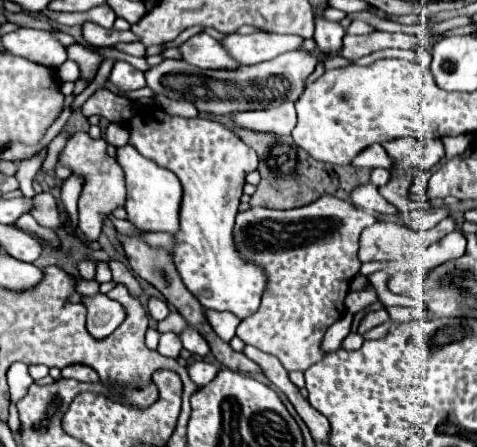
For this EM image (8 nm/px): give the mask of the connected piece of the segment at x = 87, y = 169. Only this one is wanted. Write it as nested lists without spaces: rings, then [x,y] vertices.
[[[76,133],[72,139],[68,139],[64,151],[60,153],[58,159],[60,165],[70,167],[76,175],[86,177],[82,195],[80,195],[80,219],[78,219],[78,229],[82,231],[82,235],[86,237],[88,243],[98,241],[98,235],[102,231],[102,219],[112,213],[116,207],[124,205],[124,195],[126,195],[126,187],[124,187],[124,173],[122,167],[118,167],[116,159],[106,155],[106,141],[104,139],[94,139],[88,133]]]

